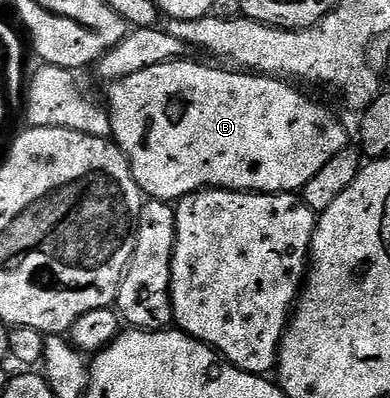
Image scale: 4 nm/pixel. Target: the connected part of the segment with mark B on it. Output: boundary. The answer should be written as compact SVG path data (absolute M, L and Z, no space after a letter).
M190 59L148 66L109 85L113 143L125 154L134 181L149 199L177 202L193 192L212 188L228 192L297 193L308 178L328 163L332 154L347 147L345 126L328 109L297 92L293 83L246 70L225 72Z

